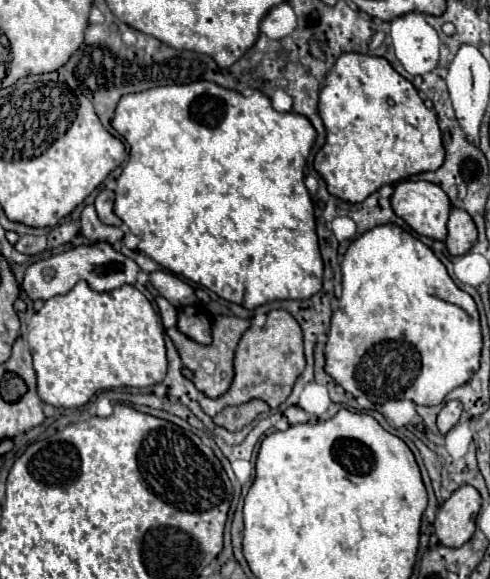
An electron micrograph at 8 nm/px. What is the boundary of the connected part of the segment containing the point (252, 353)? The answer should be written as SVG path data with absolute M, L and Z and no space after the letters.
M276 309L268 313L268 321L264 327L250 327L236 349L234 357L234 381L226 395L218 399L210 399L206 395L198 395L198 403L202 411L210 417L220 413L224 407L242 405L252 399L266 401L272 409L282 405L292 393L294 381L304 371L304 347L302 347L302 329L298 321L284 309Z

